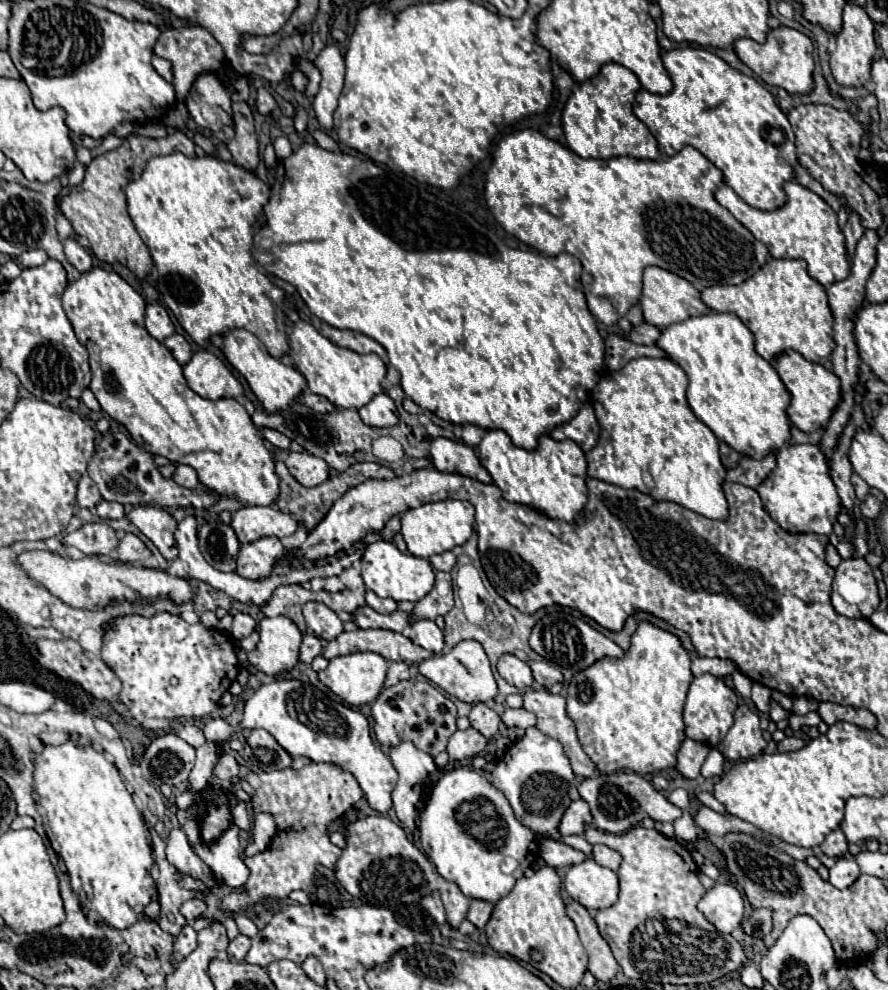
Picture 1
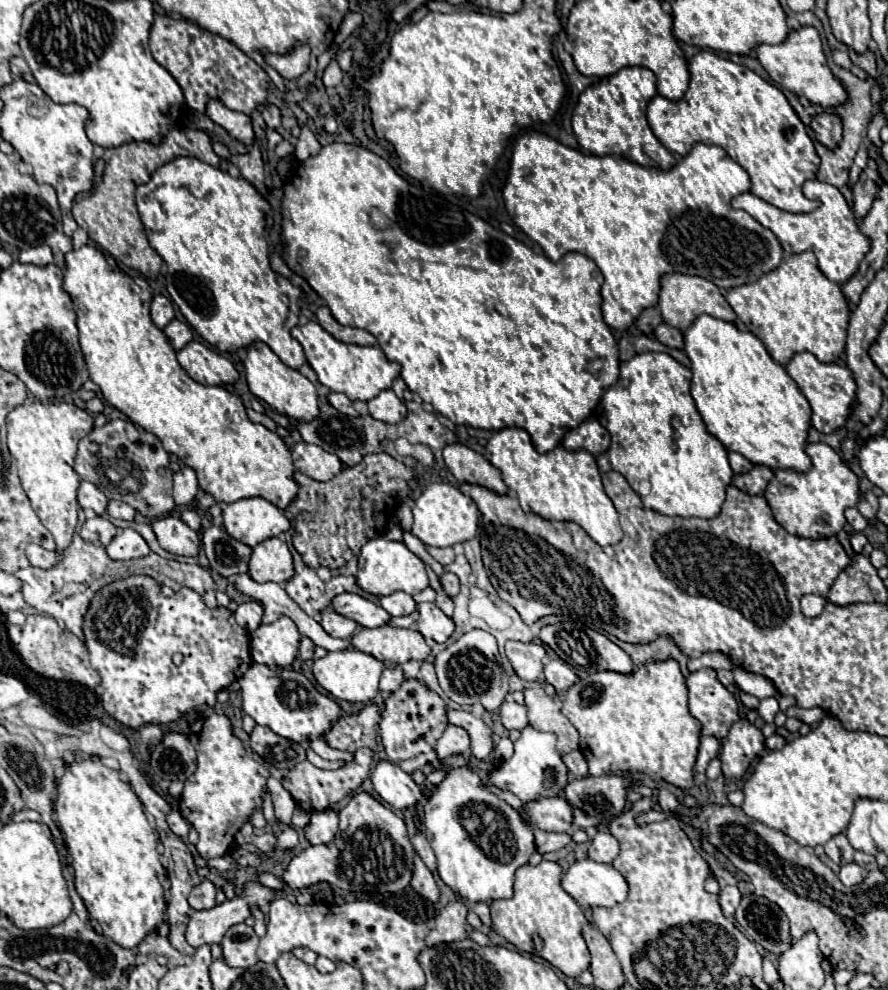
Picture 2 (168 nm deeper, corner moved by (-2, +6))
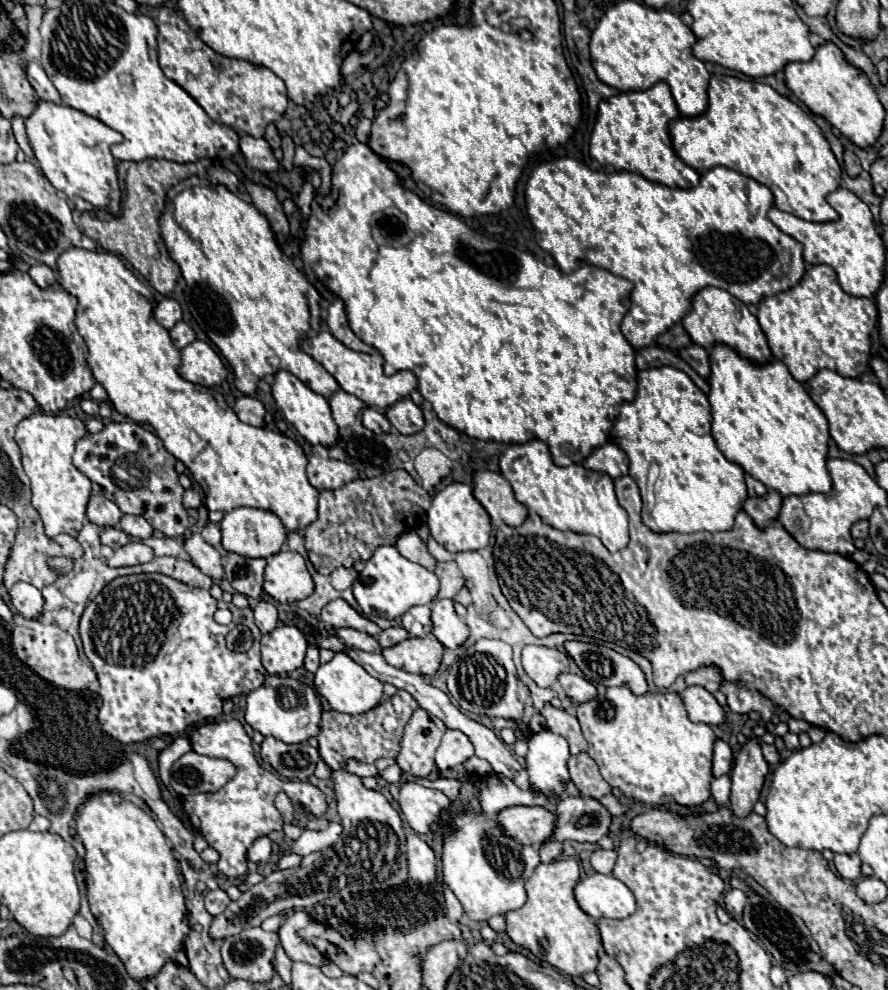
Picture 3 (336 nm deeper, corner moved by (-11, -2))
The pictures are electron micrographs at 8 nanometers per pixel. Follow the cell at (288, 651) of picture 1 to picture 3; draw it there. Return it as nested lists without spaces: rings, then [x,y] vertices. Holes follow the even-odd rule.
[[[280,624],[262,640],[262,664],[270,674],[286,676],[302,666],[308,642],[294,624]]]

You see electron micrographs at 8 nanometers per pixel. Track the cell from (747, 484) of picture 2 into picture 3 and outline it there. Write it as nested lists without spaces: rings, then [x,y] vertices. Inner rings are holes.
[[[768,490],[766,496],[760,498],[748,498],[744,502],[744,510],[754,518],[754,522],[764,528],[770,524],[772,518],[778,516],[782,504],[782,496],[776,490]]]

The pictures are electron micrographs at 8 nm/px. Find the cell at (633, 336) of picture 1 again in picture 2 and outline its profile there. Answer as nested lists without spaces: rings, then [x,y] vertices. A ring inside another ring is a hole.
[[[661,324],[659,328],[655,328],[655,338],[661,344],[667,344],[669,348],[679,348],[683,350],[683,332],[669,326],[669,324]]]

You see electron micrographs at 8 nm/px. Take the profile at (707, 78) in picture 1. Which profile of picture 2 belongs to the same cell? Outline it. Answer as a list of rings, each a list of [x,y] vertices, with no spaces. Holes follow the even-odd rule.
[[[699,52],[689,62],[691,82],[689,90],[679,102],[671,102],[663,96],[655,96],[647,108],[647,120],[653,134],[659,142],[671,150],[673,154],[687,156],[693,144],[713,144],[723,148],[751,178],[751,192],[761,200],[785,210],[785,212],[811,212],[819,206],[819,202],[805,198],[803,184],[813,180],[819,170],[819,156],[815,152],[813,140],[807,134],[805,124],[799,120],[789,100],[783,96],[779,88],[765,82],[761,76],[751,72],[745,66],[733,64],[731,60],[723,60],[713,52]],[[803,162],[813,162],[813,170],[809,170]]]

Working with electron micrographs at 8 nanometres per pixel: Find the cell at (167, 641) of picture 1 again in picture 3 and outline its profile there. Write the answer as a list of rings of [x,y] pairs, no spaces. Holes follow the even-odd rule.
[[[136,574],[112,580],[112,584],[108,584],[84,610],[80,618],[80,636],[84,642],[84,652],[100,682],[102,708],[98,720],[112,738],[124,744],[142,742],[156,736],[178,736],[190,724],[216,718],[222,714],[222,702],[226,698],[256,690],[266,676],[260,662],[260,632],[254,624],[252,608],[240,610],[234,604],[222,604],[214,600],[208,590],[192,588],[164,574]],[[168,594],[174,600],[176,612],[168,612]],[[218,608],[228,608],[234,614],[230,626],[220,626],[214,620],[214,612]],[[236,624],[244,624],[254,632],[254,648],[244,654],[226,648],[226,632],[230,632]],[[152,636],[166,636],[154,660]]]

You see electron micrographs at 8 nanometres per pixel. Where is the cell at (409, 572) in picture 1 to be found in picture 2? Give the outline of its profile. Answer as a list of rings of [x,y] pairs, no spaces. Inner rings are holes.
[[[385,536],[369,540],[359,554],[359,570],[357,570],[357,584],[361,590],[373,596],[389,596],[397,590],[407,594],[417,594],[429,586],[425,564],[411,552],[403,542],[387,540]]]

